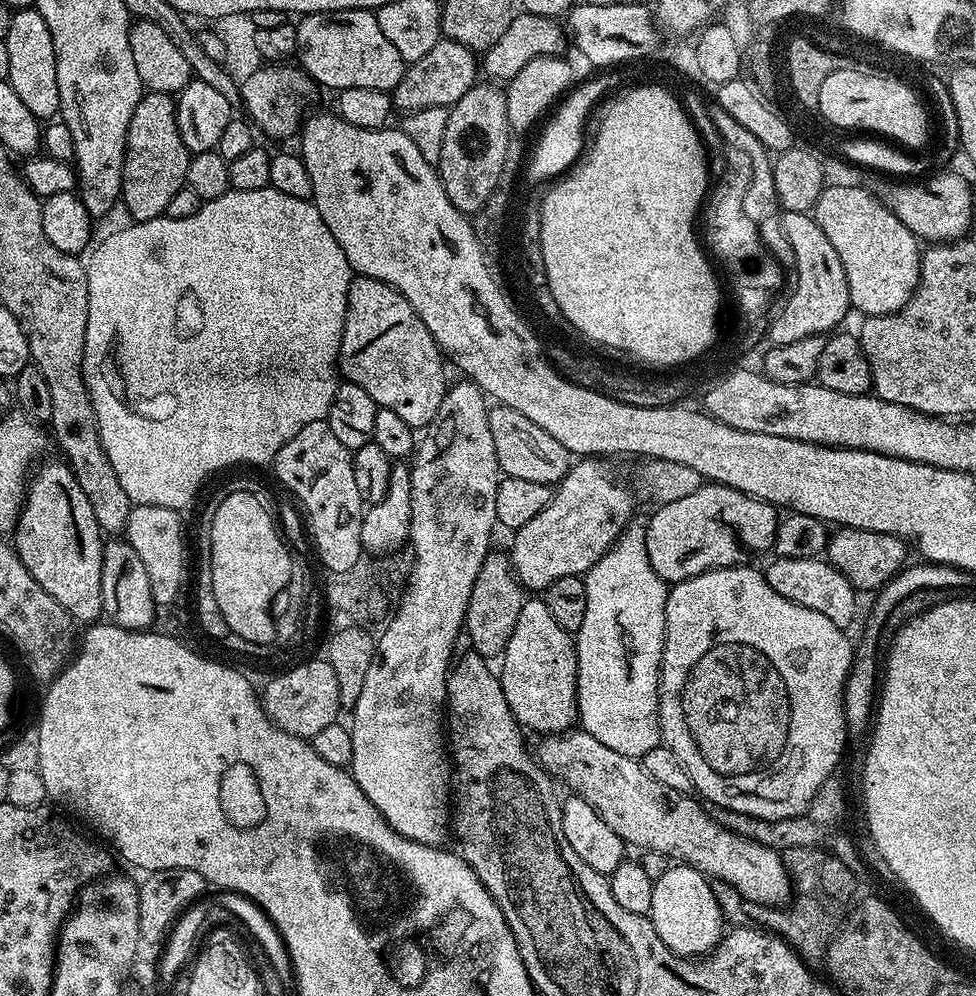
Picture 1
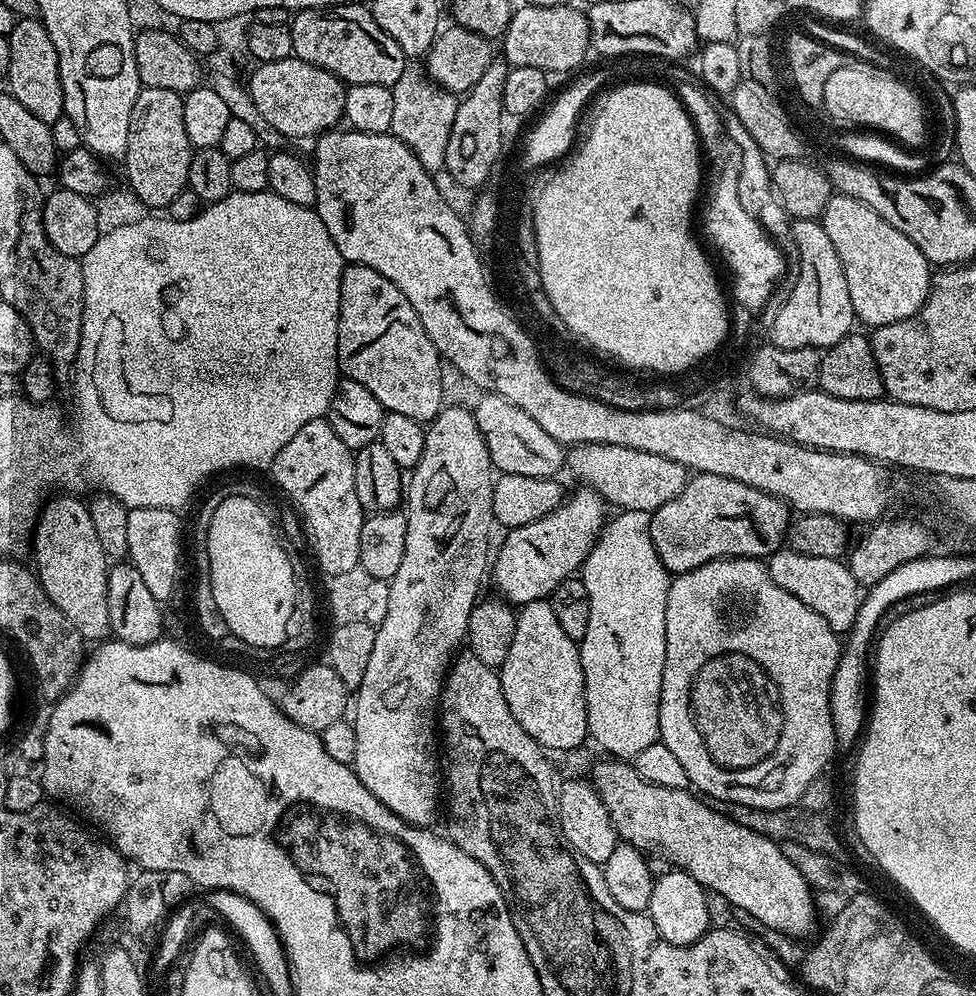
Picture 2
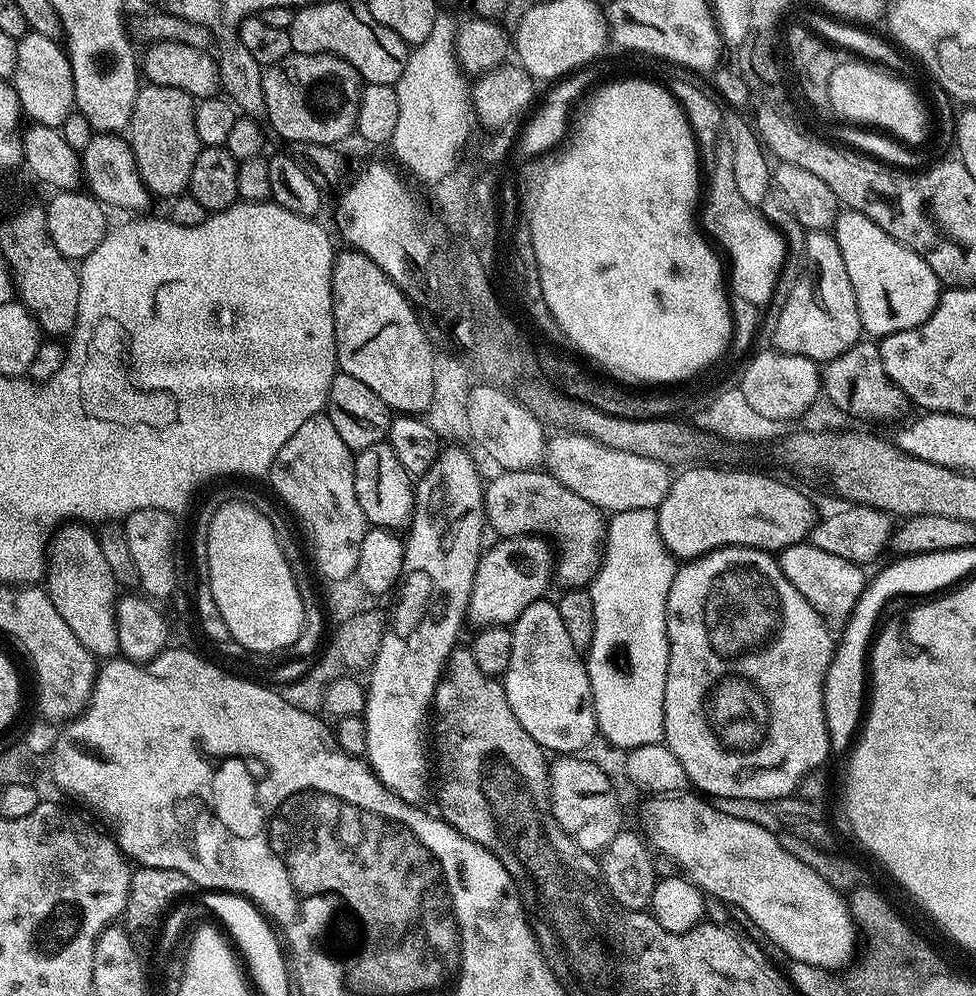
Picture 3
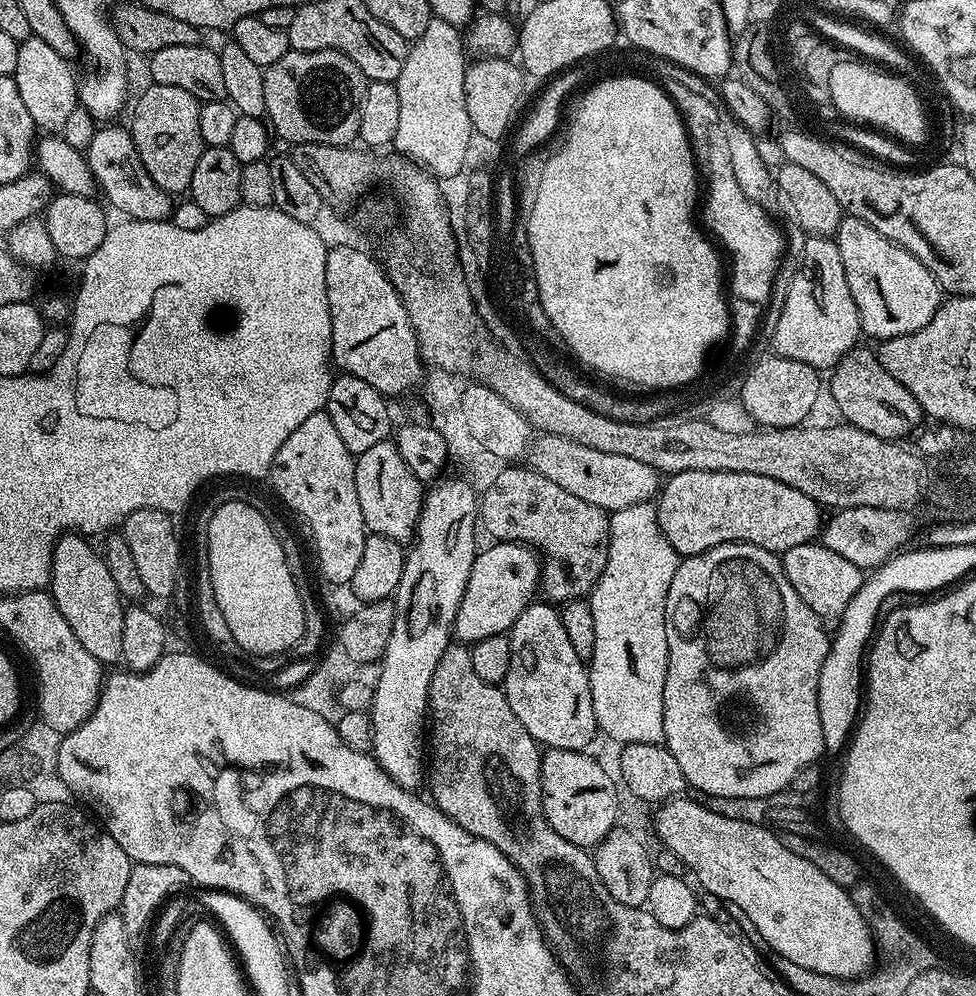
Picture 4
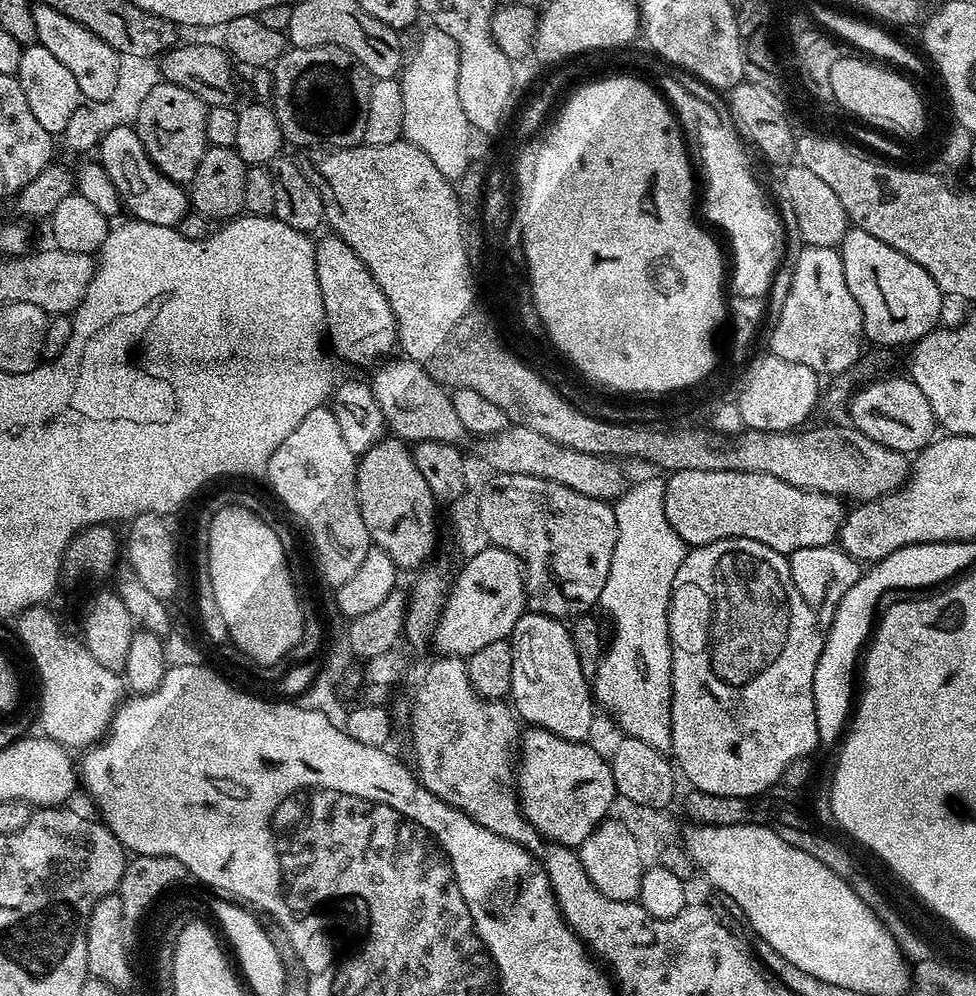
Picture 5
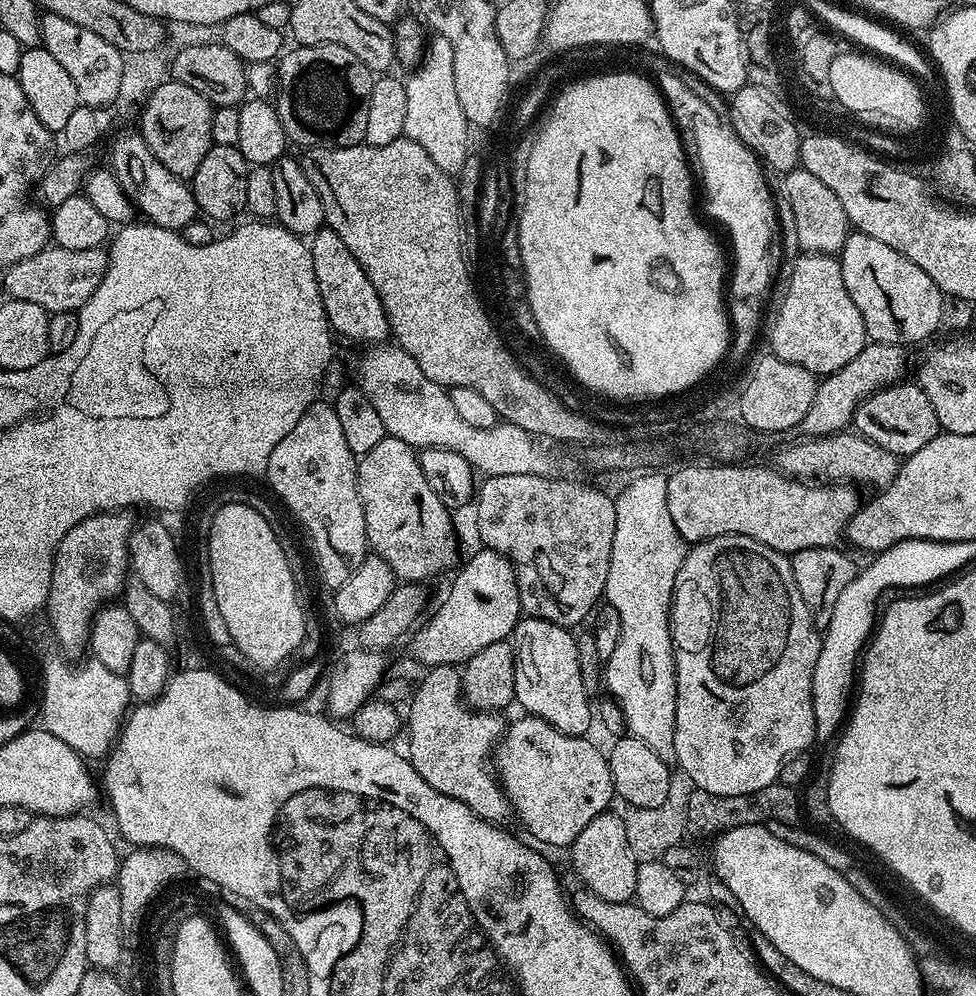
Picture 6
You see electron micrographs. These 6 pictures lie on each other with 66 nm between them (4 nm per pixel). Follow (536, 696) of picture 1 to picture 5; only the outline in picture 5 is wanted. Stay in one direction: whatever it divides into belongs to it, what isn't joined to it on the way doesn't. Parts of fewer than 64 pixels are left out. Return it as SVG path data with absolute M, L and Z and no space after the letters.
M525 611L514 626L510 643L512 645L510 700L519 719L528 720L524 722L537 728L545 728L558 738L577 742L587 741L588 735L592 732L594 692L590 687L589 677L584 676L582 666L578 666L578 650L574 650L569 625L552 616Z

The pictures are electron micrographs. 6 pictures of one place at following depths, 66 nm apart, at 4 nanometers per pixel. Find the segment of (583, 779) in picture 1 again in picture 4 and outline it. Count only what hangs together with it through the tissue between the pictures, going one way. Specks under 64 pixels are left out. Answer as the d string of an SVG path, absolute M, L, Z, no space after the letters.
M680 798L673 808L662 808L660 812L660 832L662 838L668 839L668 844L671 848L678 849L678 855L684 856L684 861L691 862L695 872L700 872L700 880L706 881L703 886L703 891L712 896L717 896L720 900L729 900L736 908L741 908L744 911L744 916L750 923L756 927L756 932L769 944L779 955L782 955L792 963L797 963L798 966L804 966L807 970L817 971L818 974L836 976L838 979L850 980L861 977L873 971L874 965L877 963L878 951L876 949L876 941L872 937L872 932L867 926L867 922L863 920L862 914L855 908L855 902L852 897L838 891L834 885L826 885L827 881L820 876L821 871L811 867L806 860L802 860L798 854L785 852L784 848L779 844L778 835L773 829L762 824L751 824L745 820L733 820L727 818L725 813L720 810L715 810L708 807L705 803L696 800L687 800Z

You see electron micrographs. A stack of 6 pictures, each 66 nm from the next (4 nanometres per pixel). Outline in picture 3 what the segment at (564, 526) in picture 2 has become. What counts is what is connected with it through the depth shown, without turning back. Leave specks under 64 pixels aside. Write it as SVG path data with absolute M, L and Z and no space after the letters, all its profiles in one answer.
M505 536L495 541L497 544L485 547L478 570L474 574L474 586L468 603L468 616L477 620L480 626L508 626L516 621L535 600L545 599L548 583L554 580L554 548L544 536Z

